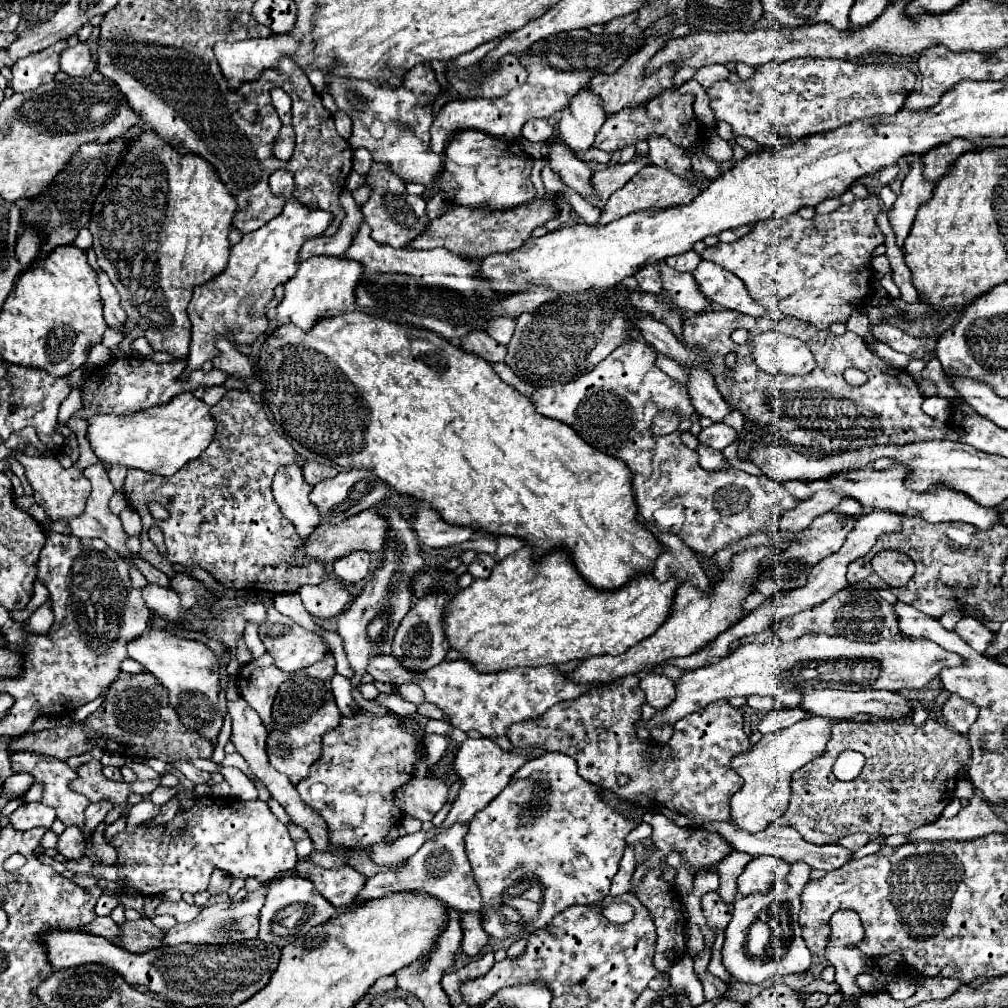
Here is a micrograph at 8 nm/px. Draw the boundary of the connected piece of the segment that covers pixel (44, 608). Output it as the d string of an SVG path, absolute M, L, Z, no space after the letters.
M49 601L43 603L27 621L25 621L25 629L31 633L47 633L49 627L53 625L53 613L49 607Z

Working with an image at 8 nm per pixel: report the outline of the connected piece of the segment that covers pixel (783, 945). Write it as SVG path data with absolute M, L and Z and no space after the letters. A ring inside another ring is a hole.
M793 863L791 865L791 873L787 879L789 889L781 891L781 887L773 887L773 891L769 891L769 895L749 895L749 897L741 897L735 901L735 911L731 917L729 927L725 929L725 943L723 943L723 965L725 969L731 973L731 977L739 983L761 983L765 979L771 979L775 975L793 975L793 973L805 973L811 965L811 951L805 945L803 937L801 937L801 929L797 923L797 915L799 915L799 895L803 891L803 887L807 885L811 875L811 867L807 867L805 863ZM767 909L781 909L781 925L779 927L779 917L767 913ZM763 913L763 917L771 917L773 923L773 933L771 939L765 947L765 955L763 957L751 957L745 951L745 941L747 941L747 933L751 923L755 923L759 919L759 915Z

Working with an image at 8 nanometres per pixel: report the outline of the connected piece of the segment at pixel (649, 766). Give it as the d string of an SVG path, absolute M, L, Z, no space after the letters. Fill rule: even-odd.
M625 675L609 691L589 691L573 703L553 705L541 719L509 727L509 741L515 747L545 743L549 751L573 757L585 781L633 799L647 811L663 813L679 827L697 829L705 821L729 821L729 799L741 789L741 777L731 769L731 757L751 747L743 733L741 711L727 701L709 703L709 707L681 719L667 745L653 745L641 743L637 731L633 731L643 703L645 693L637 683L637 675ZM619 775L627 775L629 783L619 787Z

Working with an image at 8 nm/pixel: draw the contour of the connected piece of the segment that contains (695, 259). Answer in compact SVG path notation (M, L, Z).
M693 249L689 253L681 253L681 255L673 255L673 257L665 259L665 263L671 269L675 269L675 271L689 271L689 273L695 271L695 267L699 265L699 261L701 261L701 257Z

